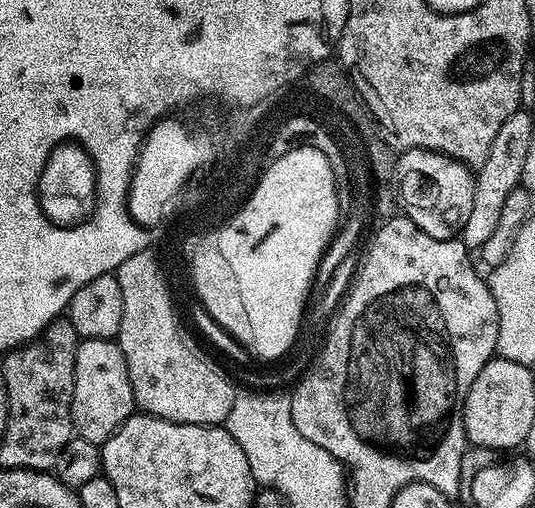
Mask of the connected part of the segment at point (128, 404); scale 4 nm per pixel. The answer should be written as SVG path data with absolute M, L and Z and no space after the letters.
M85 338L77 345L74 360L74 396L72 397L72 428L75 437L103 444L137 409L136 397L130 384L126 356L122 356L119 341L110 338Z

